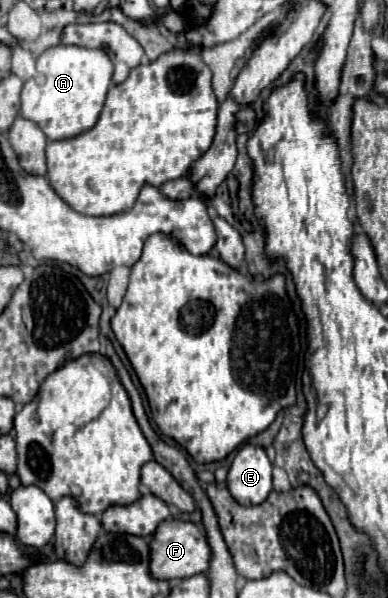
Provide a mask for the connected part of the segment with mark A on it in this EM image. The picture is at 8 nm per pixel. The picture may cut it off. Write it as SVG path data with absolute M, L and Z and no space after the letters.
M56 45L36 61L36 75L22 87L22 117L38 123L50 141L76 137L92 129L104 107L114 65L104 49Z

